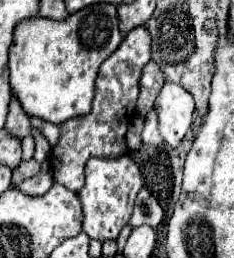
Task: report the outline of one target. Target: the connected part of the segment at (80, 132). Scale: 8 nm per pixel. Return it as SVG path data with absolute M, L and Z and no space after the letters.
M137 27L125 35L121 47L101 65L97 83L95 83L95 99L93 111L83 117L73 117L67 123L61 123L61 139L59 145L49 155L53 165L55 183L61 183L69 191L79 191L85 185L85 163L91 157L117 157L129 151L125 133L133 119L135 101L139 95L139 77L143 65L151 59L151 37L145 27Z

